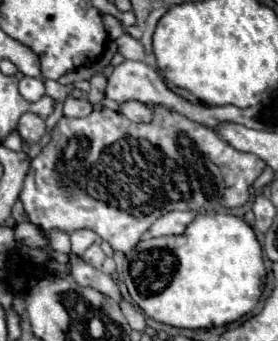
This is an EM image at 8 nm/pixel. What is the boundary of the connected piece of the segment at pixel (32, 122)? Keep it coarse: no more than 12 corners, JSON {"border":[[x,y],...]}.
{"border":[[24,113],[16,131],[32,145],[44,135],[46,123],[34,113]]}

